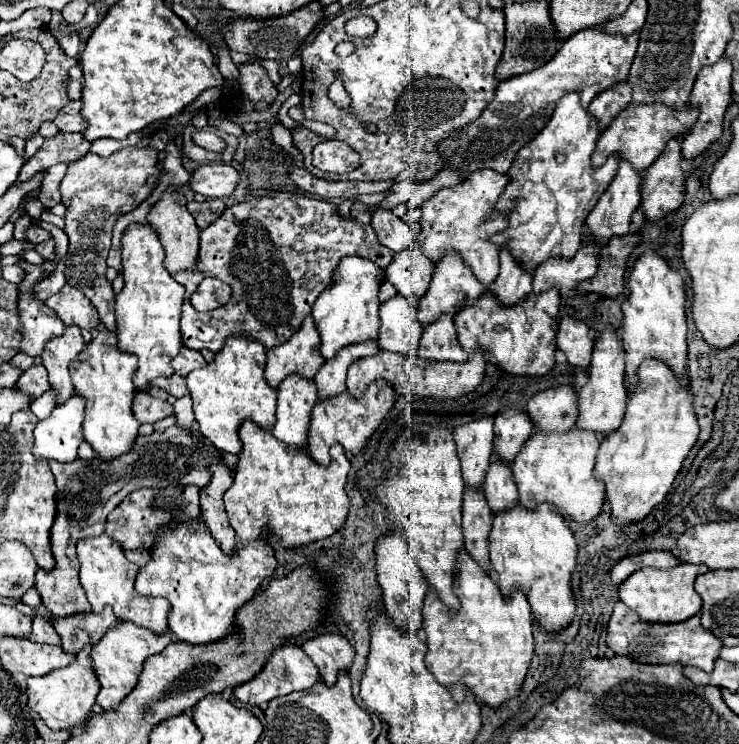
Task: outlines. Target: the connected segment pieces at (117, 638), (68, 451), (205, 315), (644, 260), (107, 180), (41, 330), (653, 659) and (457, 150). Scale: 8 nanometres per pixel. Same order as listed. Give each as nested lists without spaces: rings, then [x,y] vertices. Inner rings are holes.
[[[118,620],[104,636],[100,642],[94,644],[90,656],[94,660],[94,672],[100,680],[100,692],[98,692],[98,704],[104,710],[110,710],[118,706],[126,694],[132,692],[132,688],[138,684],[140,672],[142,672],[142,662],[152,656],[162,652],[168,644],[172,642],[172,632],[166,630],[162,634],[154,634],[152,630],[144,630],[140,626],[134,626],[132,622]]]
[[[72,394],[66,402],[56,406],[52,414],[40,420],[34,428],[34,448],[36,458],[48,458],[58,462],[70,462],[78,458],[78,446],[82,438],[82,418],[84,418],[84,398]]]
[[[278,190],[268,196],[252,198],[248,202],[240,202],[226,208],[216,222],[212,222],[208,228],[202,230],[200,256],[196,268],[192,272],[174,274],[174,280],[186,288],[182,320],[180,320],[182,344],[194,350],[208,348],[216,352],[224,346],[224,340],[232,334],[248,334],[252,338],[258,338],[260,342],[264,342],[266,348],[286,342],[300,328],[302,320],[312,312],[314,300],[330,284],[332,272],[336,270],[340,258],[348,254],[360,254],[362,258],[368,258],[378,266],[386,268],[394,252],[378,242],[370,224],[362,224],[352,216],[342,216],[338,212],[338,206],[328,200]],[[206,276],[214,276],[226,282],[232,288],[232,298],[222,308],[216,308],[212,312],[198,312],[192,308],[190,296],[198,288],[200,280]]]
[[[654,250],[638,256],[628,278],[630,296],[622,304],[622,340],[626,350],[626,382],[636,382],[636,370],[646,358],[660,358],[668,362],[676,376],[686,374],[686,292],[684,278],[668,266],[668,262]]]
[[[122,148],[108,158],[98,154],[86,154],[84,158],[72,162],[64,180],[60,182],[62,204],[66,206],[66,228],[64,232],[70,238],[68,256],[64,258],[66,264],[66,282],[74,288],[82,290],[92,306],[100,314],[100,322],[108,328],[116,328],[114,320],[114,288],[106,280],[106,258],[112,240],[112,226],[120,214],[134,210],[142,204],[158,184],[160,168],[158,168],[158,154],[156,148]]]
[[[20,260],[16,264],[26,272],[26,276],[24,276],[24,280],[20,282],[20,288],[18,288],[18,318],[20,318],[20,324],[22,324],[22,330],[20,330],[20,334],[22,334],[20,350],[26,352],[28,356],[34,356],[36,358],[36,356],[40,356],[40,350],[44,350],[44,342],[48,342],[50,338],[60,336],[64,332],[64,322],[60,322],[58,314],[52,308],[48,308],[42,300],[38,300],[34,296],[34,286],[40,284],[46,274],[52,274],[54,272],[56,270],[56,264],[44,262],[40,266],[34,266],[34,264],[26,262],[26,260]]]
[[[622,600],[614,604],[614,612],[608,622],[606,644],[616,654],[632,658],[642,664],[682,664],[702,668],[704,672],[712,672],[714,660],[718,658],[718,650],[722,646],[722,642],[710,630],[704,630],[700,626],[698,614],[678,624],[658,624],[658,622],[650,624],[640,622],[636,614]]]
[[[584,28],[572,34],[570,40],[564,40],[562,50],[546,66],[502,80],[496,88],[494,100],[474,122],[456,128],[448,138],[438,142],[436,148],[444,162],[444,168],[464,174],[476,168],[508,172],[516,152],[544,128],[544,124],[552,116],[552,106],[556,106],[556,102],[566,92],[578,90],[582,96],[582,106],[588,108],[588,104],[596,94],[600,94],[600,90],[606,90],[608,86],[612,86],[612,82],[620,82],[620,78],[628,78],[636,46],[638,34],[620,36],[606,34],[596,28]]]

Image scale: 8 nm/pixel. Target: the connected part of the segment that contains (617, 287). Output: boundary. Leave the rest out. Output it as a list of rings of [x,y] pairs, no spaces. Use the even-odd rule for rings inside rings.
[[[638,234],[614,236],[608,244],[600,248],[600,264],[594,278],[578,284],[580,292],[596,292],[606,298],[616,298],[624,290],[624,270],[628,254],[640,240]]]

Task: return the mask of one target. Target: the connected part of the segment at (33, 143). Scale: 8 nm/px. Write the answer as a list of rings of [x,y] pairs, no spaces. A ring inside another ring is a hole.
[[[36,133],[32,138],[27,140],[25,145],[25,159],[31,158],[41,148],[44,138],[40,133]]]

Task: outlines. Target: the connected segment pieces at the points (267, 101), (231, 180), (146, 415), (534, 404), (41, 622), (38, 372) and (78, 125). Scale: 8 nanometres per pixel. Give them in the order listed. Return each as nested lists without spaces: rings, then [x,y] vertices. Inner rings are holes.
[[[252,60],[252,62],[240,64],[238,70],[240,70],[238,82],[242,86],[242,92],[252,102],[256,102],[258,108],[268,108],[278,92],[276,92],[276,86],[272,84],[268,72],[262,68],[262,64],[258,60]]]
[[[204,164],[190,178],[192,190],[204,194],[206,198],[226,198],[236,190],[238,182],[240,172],[226,164]]]
[[[138,390],[138,392],[134,394],[132,412],[134,412],[134,416],[138,418],[140,424],[146,424],[146,422],[154,424],[156,420],[162,420],[162,418],[166,418],[168,414],[172,414],[174,408],[172,408],[166,400],[152,398],[150,394]]]
[[[570,384],[542,390],[528,400],[526,412],[540,430],[568,430],[578,418],[578,394]]]
[[[34,616],[34,628],[28,636],[28,640],[32,642],[44,642],[44,644],[60,644],[60,636],[52,630],[52,624],[42,618],[42,616]]]
[[[34,364],[30,366],[22,376],[20,380],[16,382],[16,386],[28,394],[30,398],[38,398],[40,394],[44,394],[48,388],[50,388],[50,382],[48,382],[48,370],[42,366],[42,364]]]
[[[72,100],[68,102],[56,116],[54,124],[58,126],[58,130],[62,132],[82,132],[84,128],[88,128],[88,120],[82,116],[80,112],[82,102],[80,100]]]

